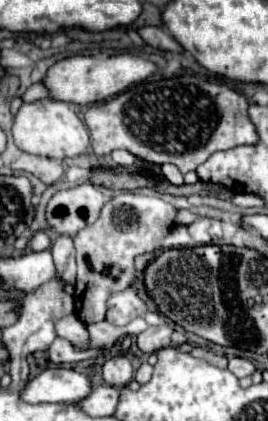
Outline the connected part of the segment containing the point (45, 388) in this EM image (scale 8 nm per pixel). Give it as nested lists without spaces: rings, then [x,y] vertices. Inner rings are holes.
[[[55,368],[45,370],[31,382],[27,382],[25,390],[21,392],[21,398],[29,404],[39,402],[79,402],[85,400],[93,392],[93,382],[71,368]]]

